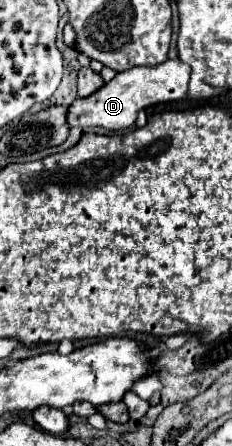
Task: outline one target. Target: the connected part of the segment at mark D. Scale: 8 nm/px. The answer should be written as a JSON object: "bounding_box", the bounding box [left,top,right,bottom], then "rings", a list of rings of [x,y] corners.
{"bounding_box":[66,59,190,129],"rings":[[[168,59],[156,67],[132,67],[116,73],[116,77],[104,83],[98,91],[88,97],[78,97],[68,107],[66,121],[70,127],[104,127],[104,129],[128,129],[134,125],[140,109],[156,103],[178,101],[186,97],[190,79],[190,67],[178,59]]]}

